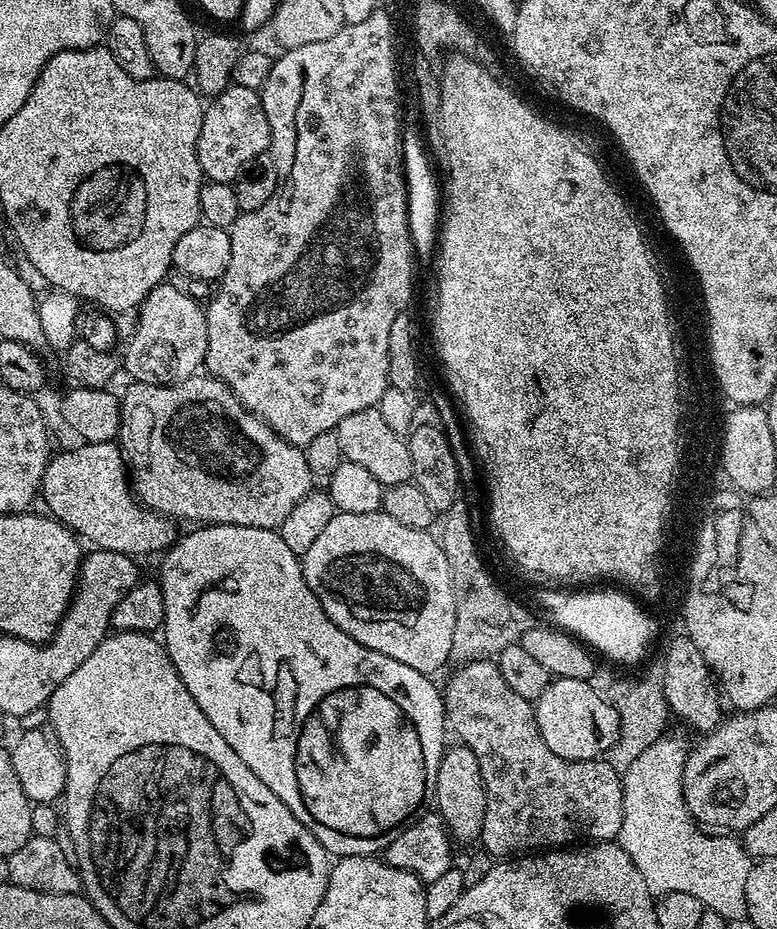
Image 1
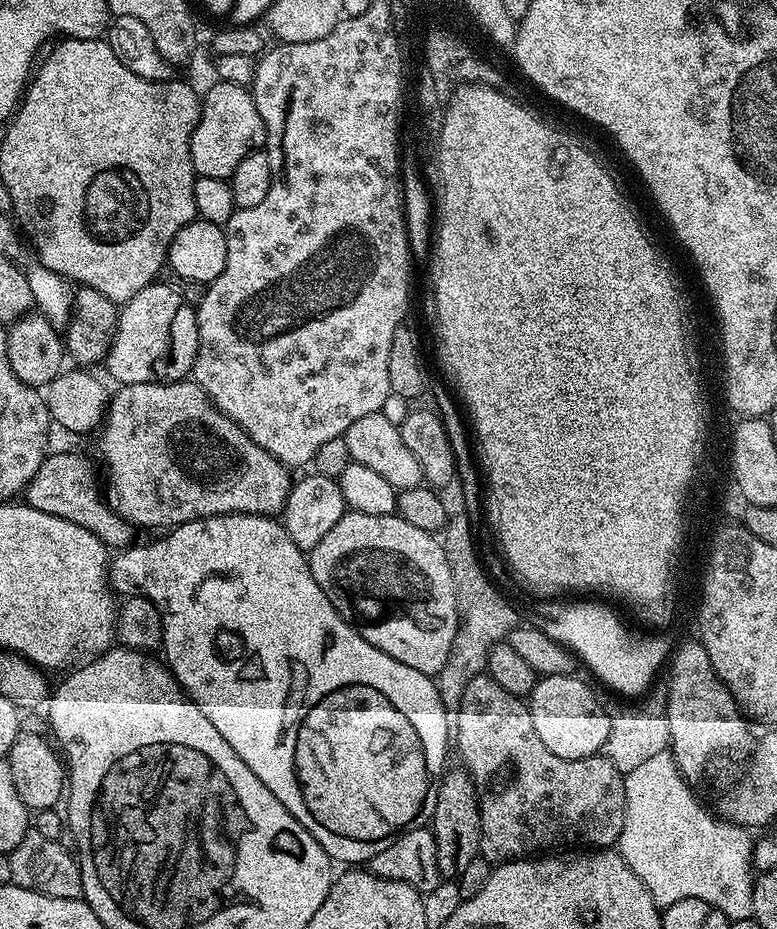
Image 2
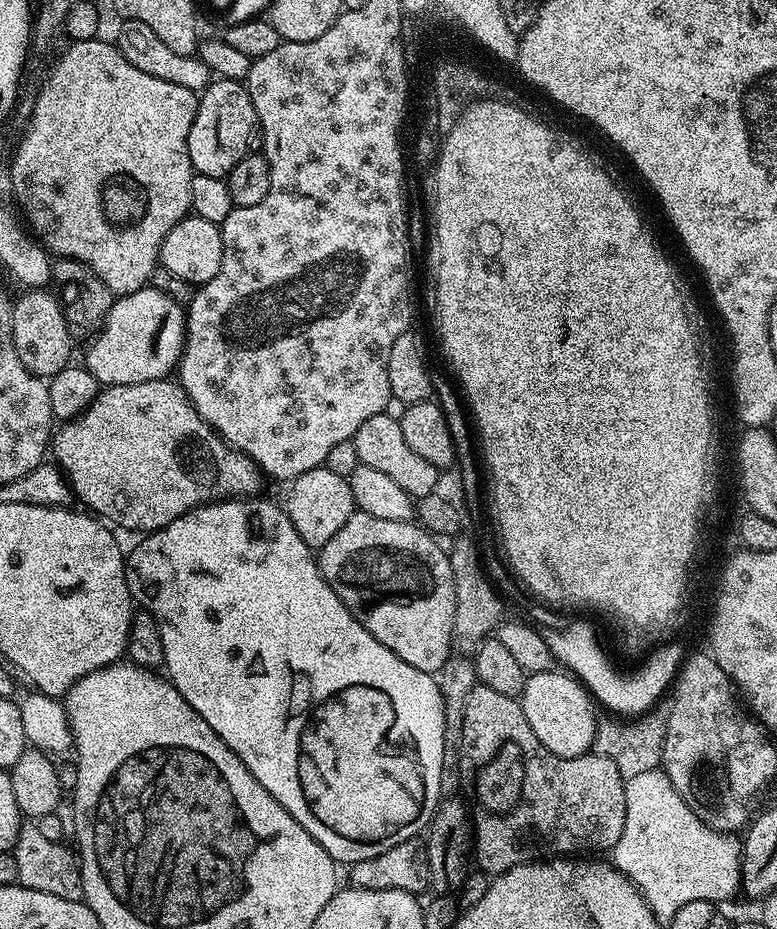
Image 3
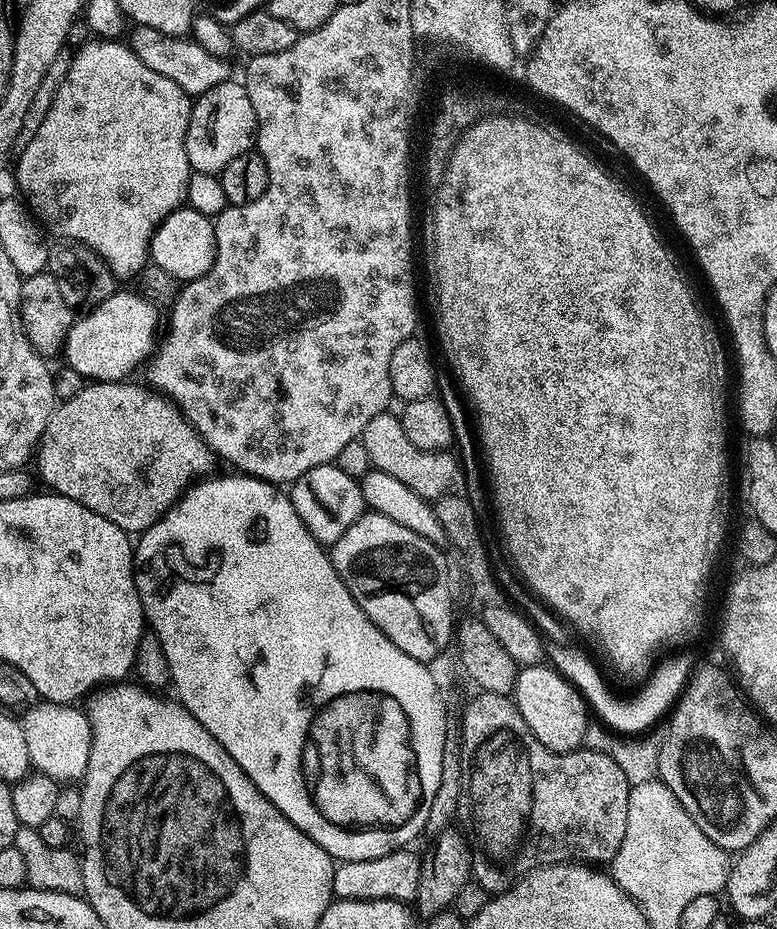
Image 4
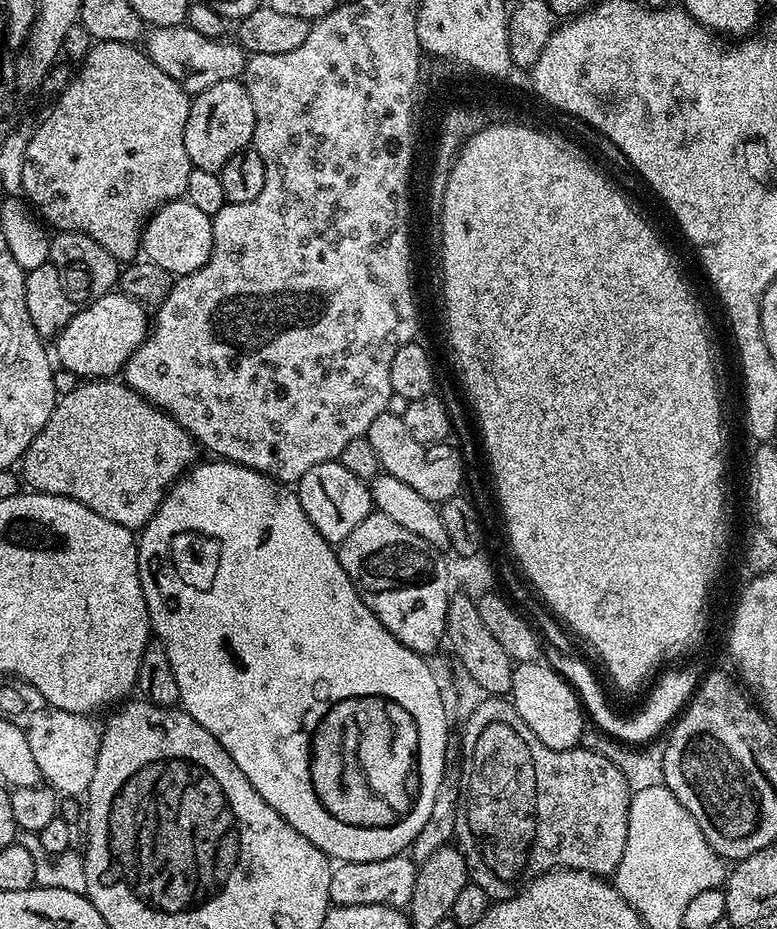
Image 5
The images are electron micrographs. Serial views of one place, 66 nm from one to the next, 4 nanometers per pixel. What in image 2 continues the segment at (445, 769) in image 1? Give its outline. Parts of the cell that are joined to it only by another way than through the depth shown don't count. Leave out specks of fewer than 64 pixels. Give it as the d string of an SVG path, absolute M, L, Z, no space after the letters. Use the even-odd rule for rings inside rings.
M463 767L445 771L438 786L438 798L434 802L434 814L430 821L430 827L434 834L436 849L438 850L438 870L441 877L459 877L466 865L474 862L474 858L480 855L480 839L482 838L482 822L480 821L480 795L476 792L476 784Z

